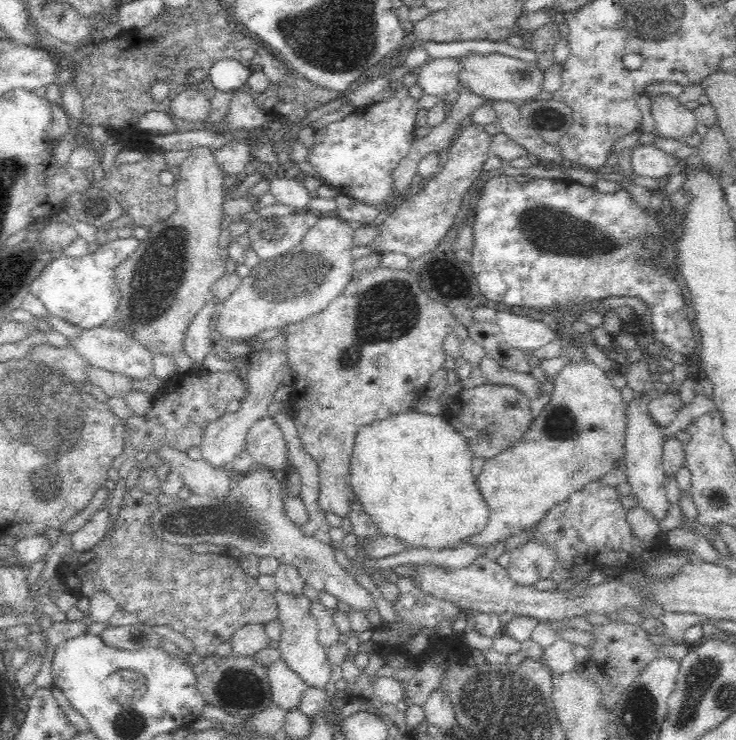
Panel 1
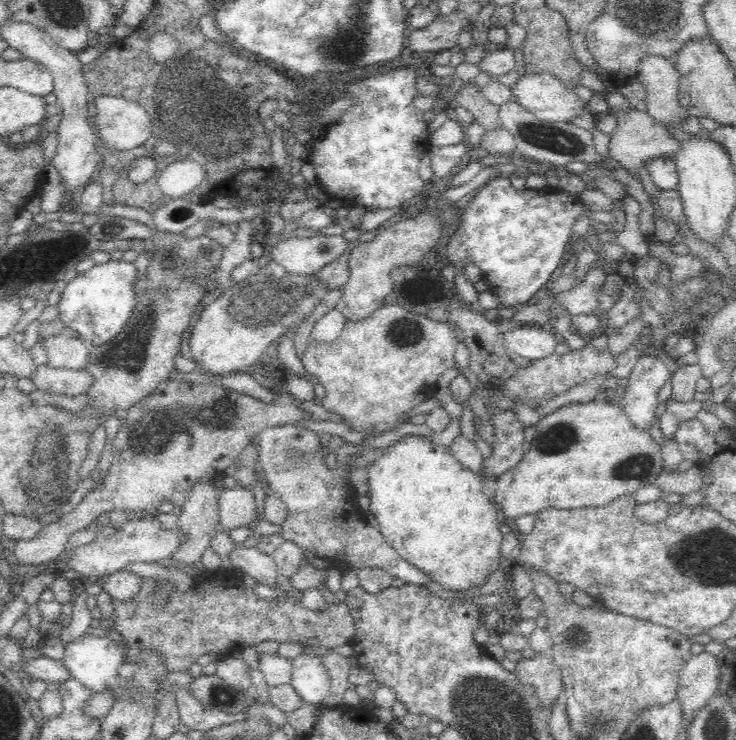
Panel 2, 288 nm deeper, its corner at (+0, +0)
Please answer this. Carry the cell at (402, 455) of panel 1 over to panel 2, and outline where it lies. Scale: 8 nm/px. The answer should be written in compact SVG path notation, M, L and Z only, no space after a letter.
M402 436L390 446L378 450L378 456L366 466L366 496L370 498L368 514L374 514L378 520L378 532L390 542L396 554L426 572L426 576L440 590L450 592L468 592L486 582L486 578L496 570L508 566L500 560L498 550L502 542L500 532L500 512L494 502L488 500L482 492L484 480L460 464L450 448L440 446L438 436Z

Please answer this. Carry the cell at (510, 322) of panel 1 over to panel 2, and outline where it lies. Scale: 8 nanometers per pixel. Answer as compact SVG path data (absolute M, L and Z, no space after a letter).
M500 324L504 344L510 354L524 356L530 362L538 362L546 356L556 354L556 340L554 332L546 332L540 326L512 326Z

